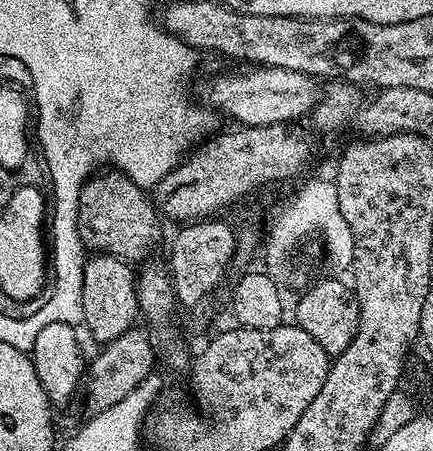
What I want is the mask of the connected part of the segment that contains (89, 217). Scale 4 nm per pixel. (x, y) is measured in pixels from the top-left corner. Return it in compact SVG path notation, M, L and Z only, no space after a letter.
M104 170L93 174L80 191L76 229L85 249L93 253L116 256L129 262L146 259L160 240L159 219L149 193L121 172Z

